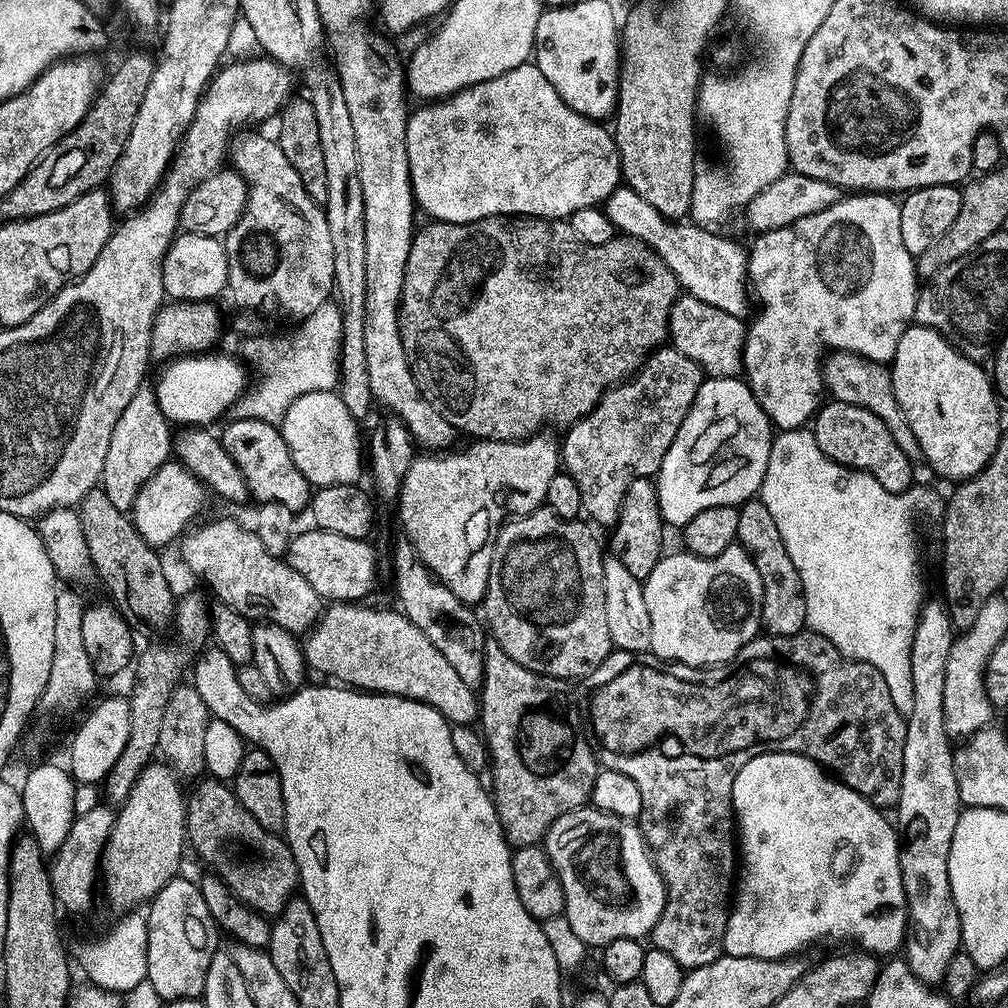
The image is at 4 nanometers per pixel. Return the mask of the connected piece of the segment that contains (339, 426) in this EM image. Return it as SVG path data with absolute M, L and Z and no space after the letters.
M339 391L316 392L302 394L285 414L283 423L279 425L280 433L284 435L286 446L290 450L290 458L298 470L302 470L309 485L325 488L335 484L356 484L359 476L366 472L366 456L362 451L362 436L357 417L346 410L346 402L342 402Z

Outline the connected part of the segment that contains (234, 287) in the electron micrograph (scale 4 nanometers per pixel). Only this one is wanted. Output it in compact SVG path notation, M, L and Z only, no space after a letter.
M243 136L235 141L230 160L236 163L233 164L235 171L248 184L248 205L244 208L242 218L223 241L228 255L227 291L232 292L236 299L237 309L263 314L265 317L293 316L296 322L300 322L329 300L334 292L336 279L330 226L326 222L323 207L317 200L310 198L310 194L306 194L306 186L302 186L298 170L290 166L290 158L286 158L279 143L268 136Z

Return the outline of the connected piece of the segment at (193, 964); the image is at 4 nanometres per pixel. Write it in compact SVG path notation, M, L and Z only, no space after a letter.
M177 878L166 882L157 896L152 897L146 908L149 930L149 968L147 983L154 986L161 1001L176 999L197 999L203 997L206 986L206 970L210 970L210 958L221 947L221 937L210 910L206 910L206 902L200 893L199 883L191 884L188 880Z

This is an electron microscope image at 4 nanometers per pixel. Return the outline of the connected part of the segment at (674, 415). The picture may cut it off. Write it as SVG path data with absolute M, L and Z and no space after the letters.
M671 346L658 348L644 361L644 367L635 376L608 389L589 416L582 417L563 433L562 468L570 474L570 478L574 478L574 482L578 482L584 507L583 515L593 525L615 525L622 500L626 498L626 490L630 490L630 482L655 477L660 471L662 458L666 458L666 450L670 450L670 442L674 442L678 426L682 426L698 394L701 379L700 367L690 358L686 358L686 354Z

